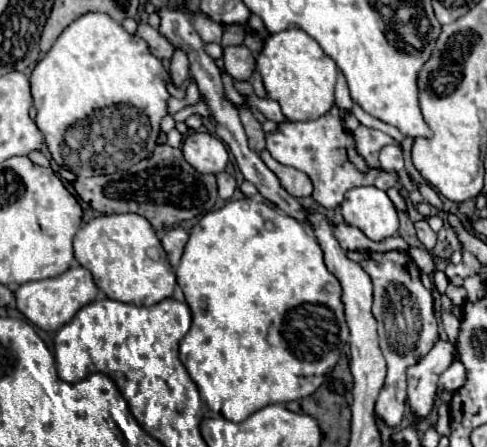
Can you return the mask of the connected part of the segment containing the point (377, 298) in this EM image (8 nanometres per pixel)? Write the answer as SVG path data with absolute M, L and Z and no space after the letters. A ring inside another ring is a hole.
M348 251L348 257L356 261L374 283L374 307L372 313L378 321L380 349L388 363L388 377L376 401L376 417L386 425L398 425L406 407L406 369L418 363L438 339L438 325L434 319L434 299L432 293L422 285L420 271L408 253L388 251ZM416 309L416 311L414 311Z

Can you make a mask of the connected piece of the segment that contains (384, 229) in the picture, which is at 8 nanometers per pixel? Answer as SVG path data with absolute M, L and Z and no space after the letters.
M354 187L344 195L344 201L342 201L340 207L342 207L344 221L352 227L358 227L372 241L382 241L386 237L396 235L396 231L398 231L398 213L396 213L392 201L388 199L388 195L382 189Z

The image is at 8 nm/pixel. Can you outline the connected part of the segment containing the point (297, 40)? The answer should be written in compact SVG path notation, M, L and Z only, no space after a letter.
M286 29L282 33L268 35L256 55L256 69L262 75L268 97L280 103L290 121L314 121L334 107L338 67L302 29Z

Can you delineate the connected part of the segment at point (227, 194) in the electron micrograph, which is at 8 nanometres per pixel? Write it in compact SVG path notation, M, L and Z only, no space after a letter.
M222 171L222 173L216 175L216 179L218 179L218 195L220 195L220 199L230 199L234 195L234 191L236 191L234 177L228 175L226 171Z

